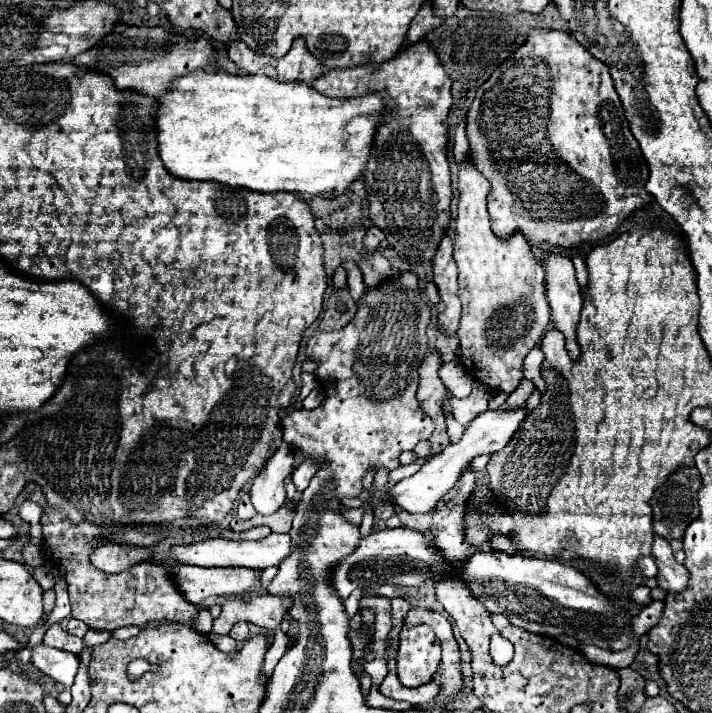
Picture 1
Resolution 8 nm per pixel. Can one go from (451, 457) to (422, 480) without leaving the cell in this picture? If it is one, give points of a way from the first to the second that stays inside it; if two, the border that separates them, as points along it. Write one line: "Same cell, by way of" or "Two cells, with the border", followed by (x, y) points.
Same cell, by way of (446, 473)

